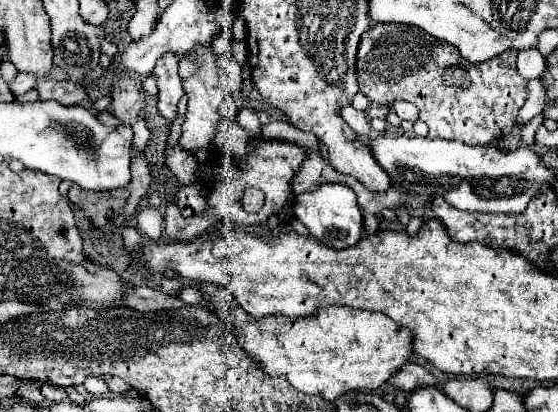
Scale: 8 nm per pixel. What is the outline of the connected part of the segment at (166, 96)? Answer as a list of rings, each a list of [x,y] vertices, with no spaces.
[[[163,55],[157,61],[155,69],[151,71],[151,77],[157,81],[157,87],[159,87],[159,103],[157,103],[159,113],[163,117],[167,117],[169,121],[175,119],[177,103],[185,93],[177,69],[179,69],[179,57],[177,55]]]

